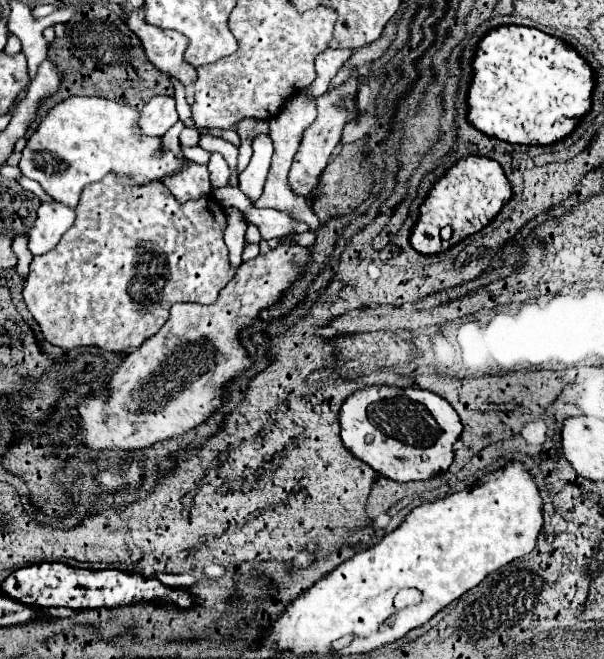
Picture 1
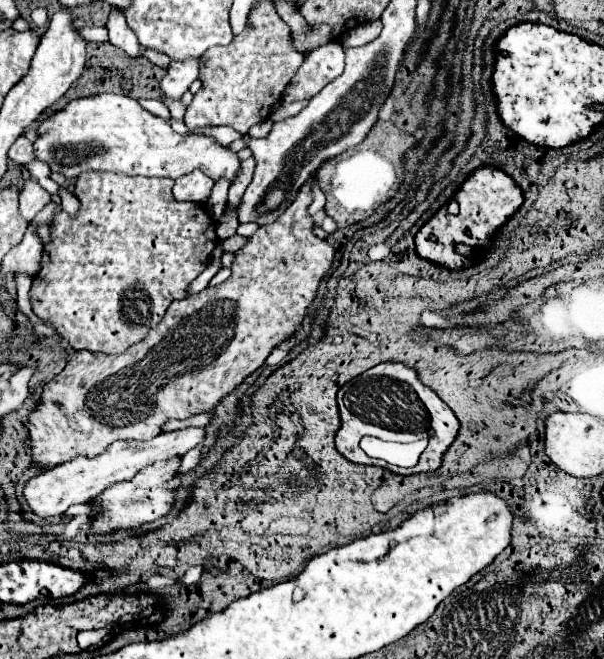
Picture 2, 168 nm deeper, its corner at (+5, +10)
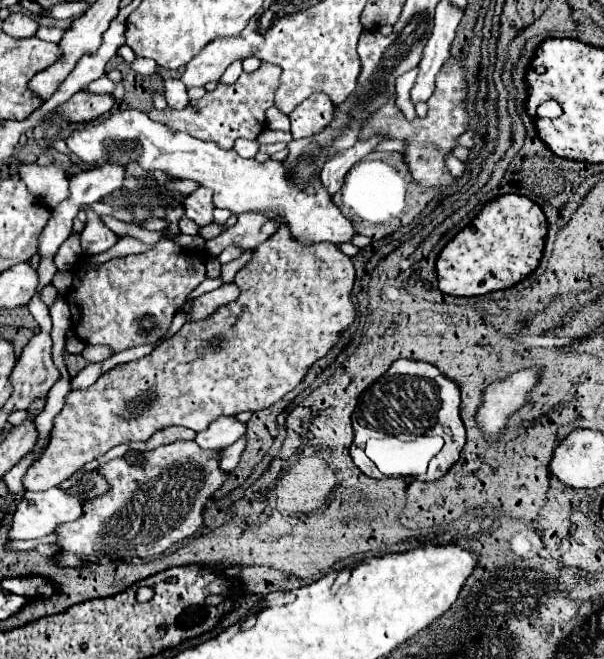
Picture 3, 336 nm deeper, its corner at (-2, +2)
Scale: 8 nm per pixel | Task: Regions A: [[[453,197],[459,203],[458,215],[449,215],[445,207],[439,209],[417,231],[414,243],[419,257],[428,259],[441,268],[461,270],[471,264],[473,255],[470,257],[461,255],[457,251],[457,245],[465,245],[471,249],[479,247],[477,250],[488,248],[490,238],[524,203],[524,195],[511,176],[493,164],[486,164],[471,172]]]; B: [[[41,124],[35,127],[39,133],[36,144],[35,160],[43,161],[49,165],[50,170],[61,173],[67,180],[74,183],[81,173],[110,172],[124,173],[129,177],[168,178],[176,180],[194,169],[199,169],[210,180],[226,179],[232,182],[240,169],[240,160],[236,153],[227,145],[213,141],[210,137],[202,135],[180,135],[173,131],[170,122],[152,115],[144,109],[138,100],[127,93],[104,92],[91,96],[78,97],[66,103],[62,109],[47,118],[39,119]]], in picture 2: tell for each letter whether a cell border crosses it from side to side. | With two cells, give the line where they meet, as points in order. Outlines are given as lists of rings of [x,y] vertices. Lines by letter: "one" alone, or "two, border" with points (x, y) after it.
A: one
B: one

